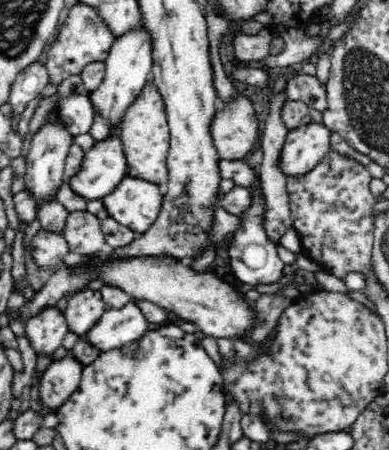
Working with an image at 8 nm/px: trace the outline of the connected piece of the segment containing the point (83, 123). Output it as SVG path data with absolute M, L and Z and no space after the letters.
M55 94L56 107L45 115L44 124L48 119L61 122L66 131L74 138L79 135L89 133L94 122L94 109L89 95L67 95L62 97Z

